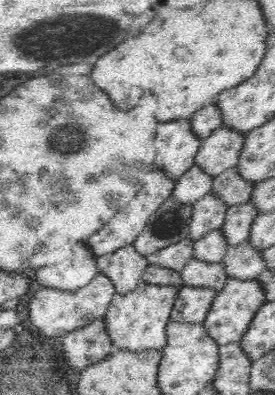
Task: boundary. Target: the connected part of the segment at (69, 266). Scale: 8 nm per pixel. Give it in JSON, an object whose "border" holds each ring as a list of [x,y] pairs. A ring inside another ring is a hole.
{"border":[[[86,241],[76,242],[68,249],[66,257],[52,263],[44,261],[40,269],[34,269],[35,278],[42,287],[74,291],[88,285],[98,274],[96,259]]]}

